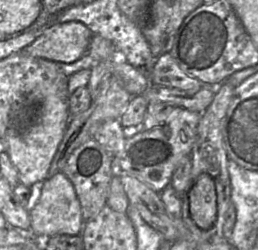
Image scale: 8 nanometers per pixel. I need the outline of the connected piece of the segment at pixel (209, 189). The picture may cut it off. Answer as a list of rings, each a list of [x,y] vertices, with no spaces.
[[[206,173],[199,175],[189,194],[190,216],[195,225],[204,231],[210,230],[217,213],[215,184]]]

